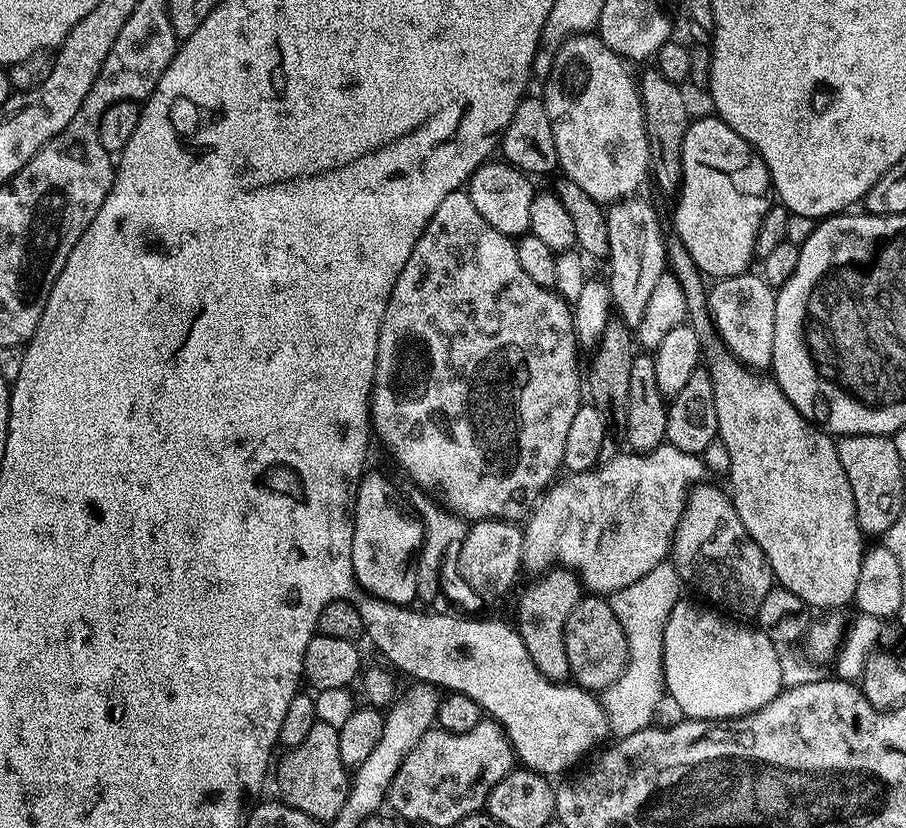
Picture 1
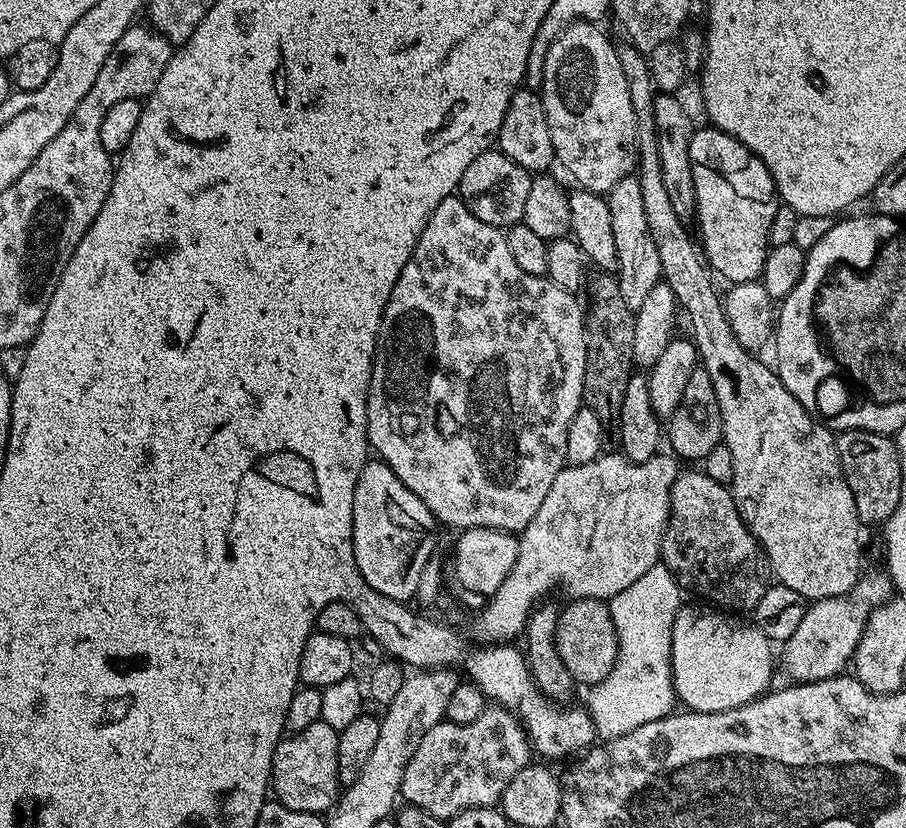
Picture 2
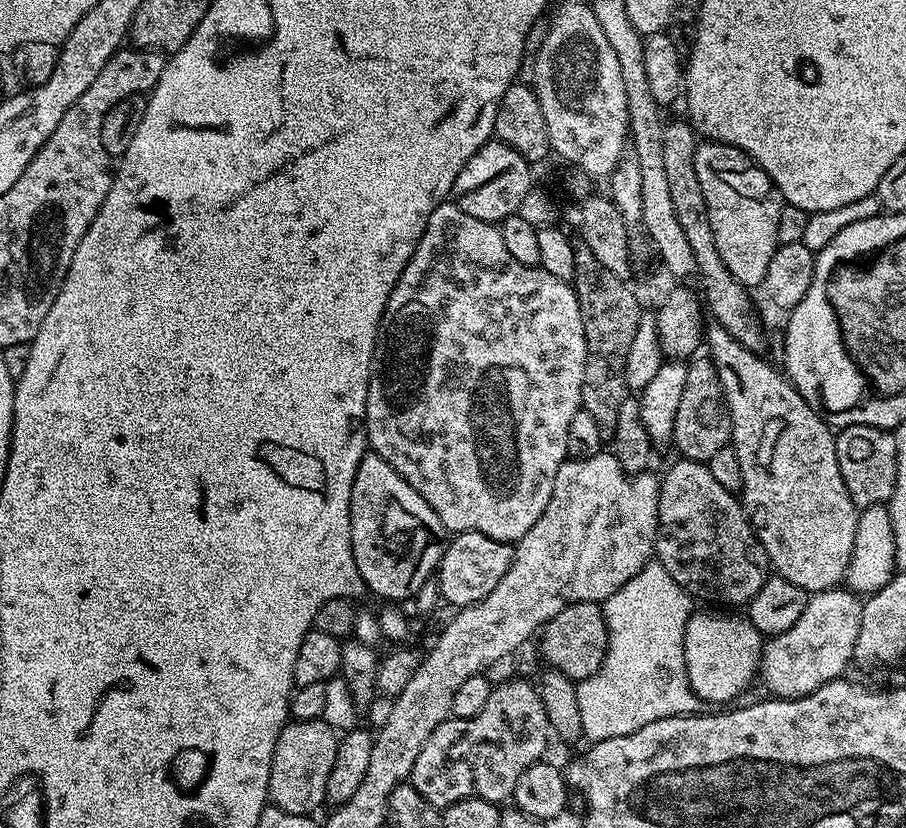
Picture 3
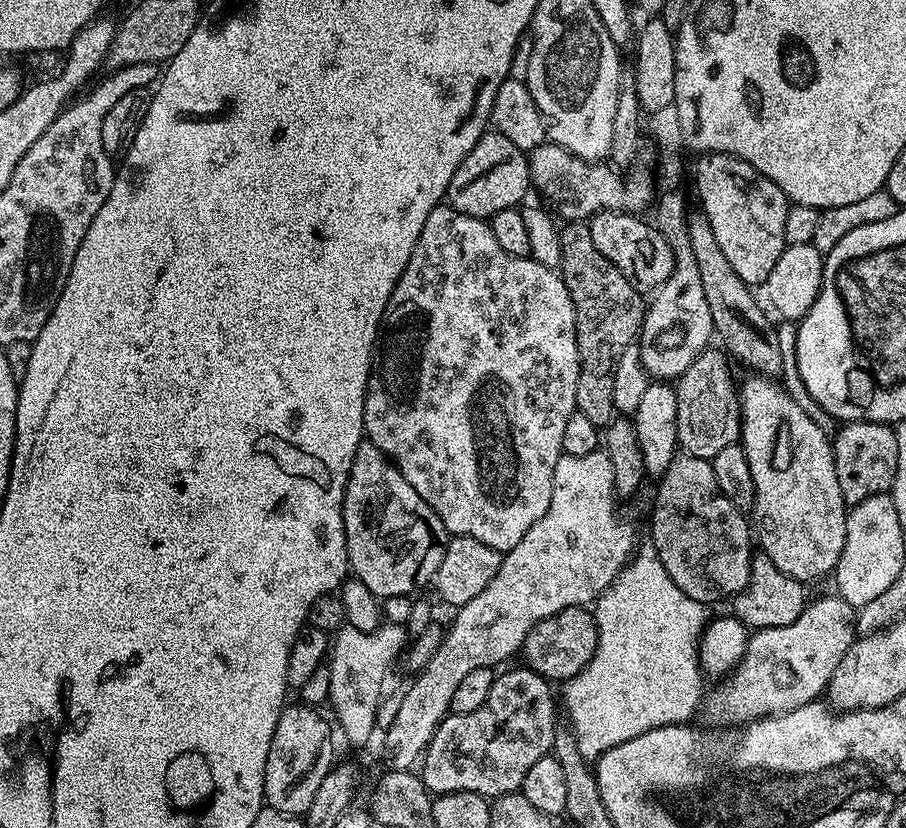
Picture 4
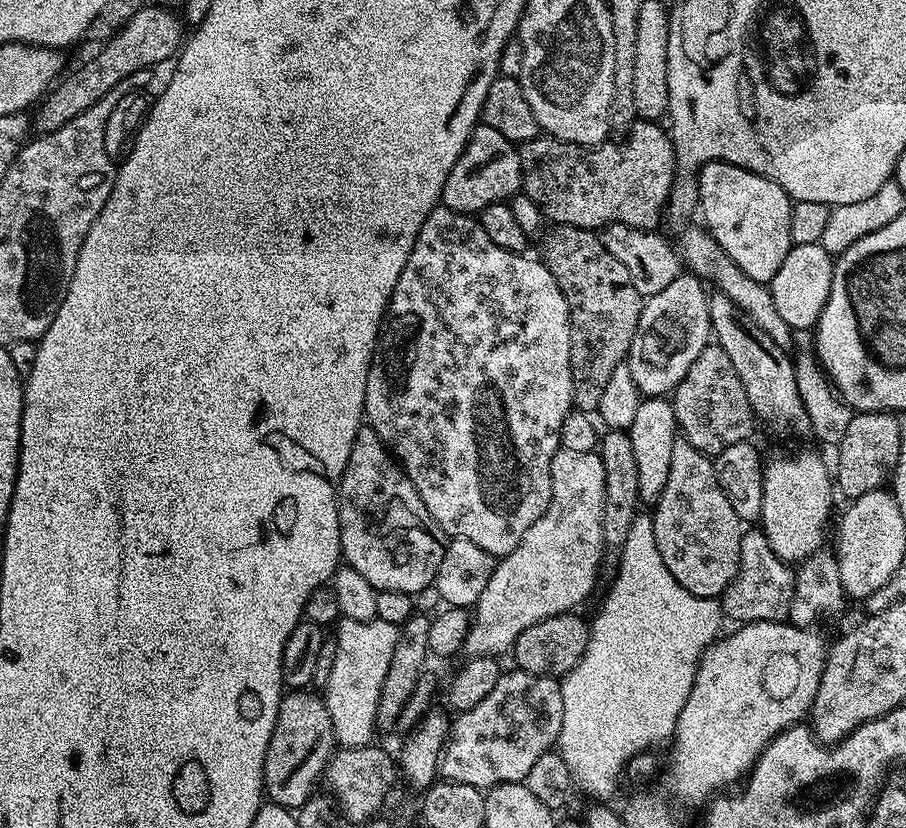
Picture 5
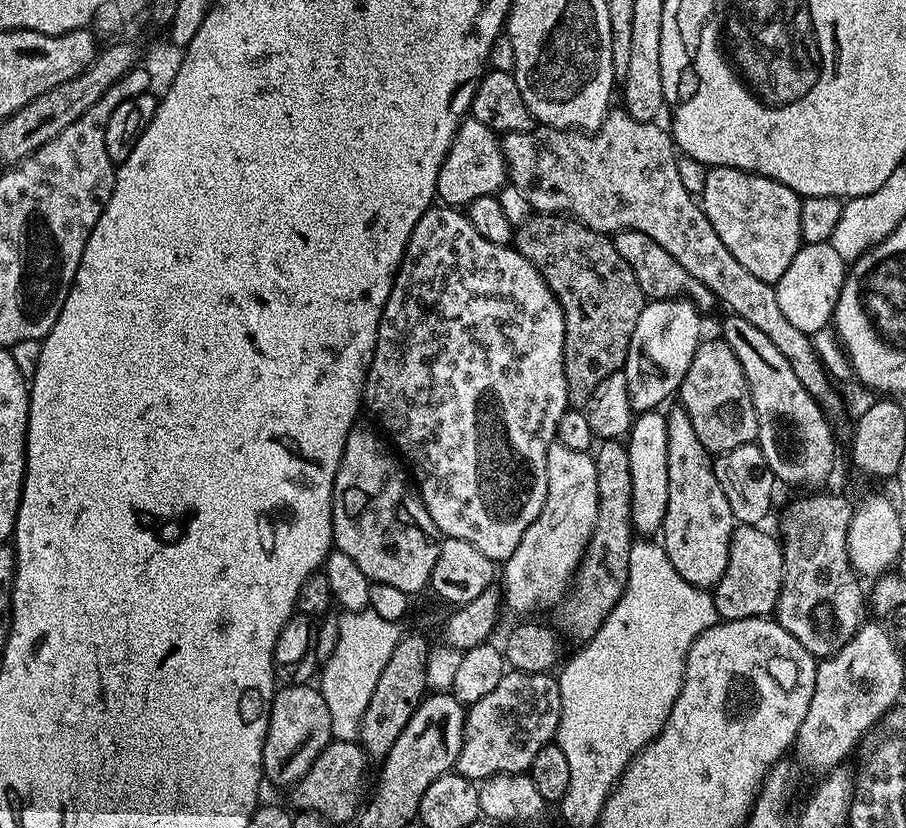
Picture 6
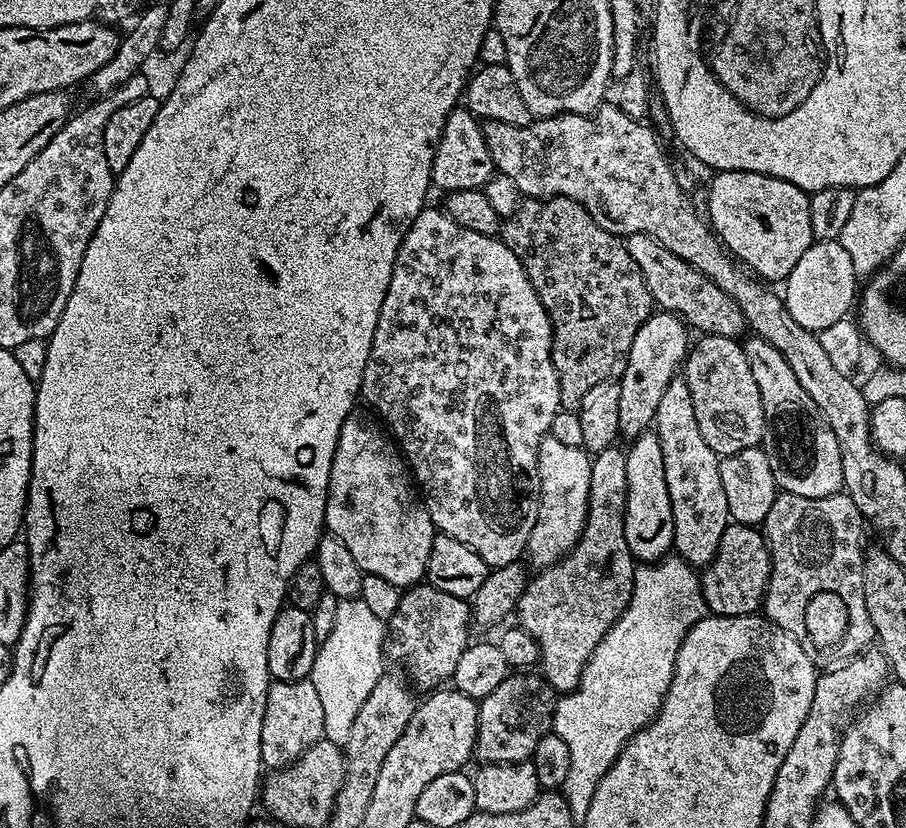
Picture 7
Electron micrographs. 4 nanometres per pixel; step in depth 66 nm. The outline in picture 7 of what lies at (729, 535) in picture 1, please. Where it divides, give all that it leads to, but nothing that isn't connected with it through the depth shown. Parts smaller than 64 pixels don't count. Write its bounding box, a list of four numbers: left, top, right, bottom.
[654,378,730,566]

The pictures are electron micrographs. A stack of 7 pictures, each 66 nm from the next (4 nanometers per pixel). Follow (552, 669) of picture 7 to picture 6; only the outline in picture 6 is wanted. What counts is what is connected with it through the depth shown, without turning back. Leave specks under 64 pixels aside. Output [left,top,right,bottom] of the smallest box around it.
[555,439,634,642]

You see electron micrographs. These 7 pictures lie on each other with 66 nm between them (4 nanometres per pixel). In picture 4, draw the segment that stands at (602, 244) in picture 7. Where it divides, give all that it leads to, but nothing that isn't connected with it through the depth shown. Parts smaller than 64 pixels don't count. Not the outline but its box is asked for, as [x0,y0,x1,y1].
[560,222,646,430]

